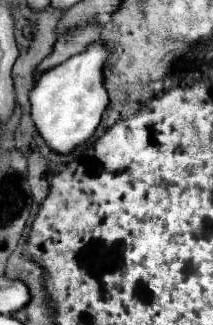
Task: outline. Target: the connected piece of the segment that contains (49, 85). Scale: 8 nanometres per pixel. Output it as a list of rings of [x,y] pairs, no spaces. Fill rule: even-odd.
[[[96,40],[90,44],[90,48],[86,48],[86,52],[80,52],[64,64],[42,72],[30,92],[32,120],[48,146],[60,154],[68,154],[72,148],[86,142],[94,134],[100,116],[108,106],[108,94],[102,76],[106,56],[110,56],[110,50],[102,44],[102,40]]]

